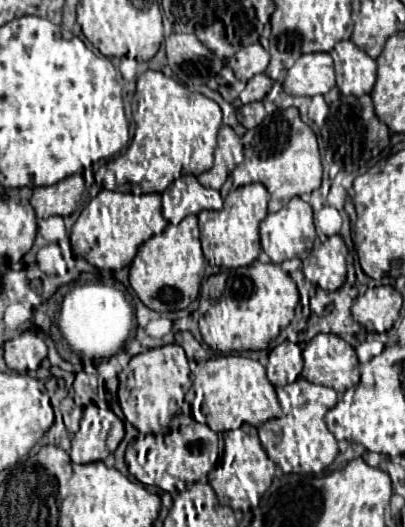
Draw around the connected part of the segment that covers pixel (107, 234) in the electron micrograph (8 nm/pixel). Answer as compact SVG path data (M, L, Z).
M101 190L79 214L71 228L71 248L73 254L83 256L89 264L101 270L121 270L129 266L143 242L151 236L163 232L167 220L161 214L159 194L121 194L111 190Z

